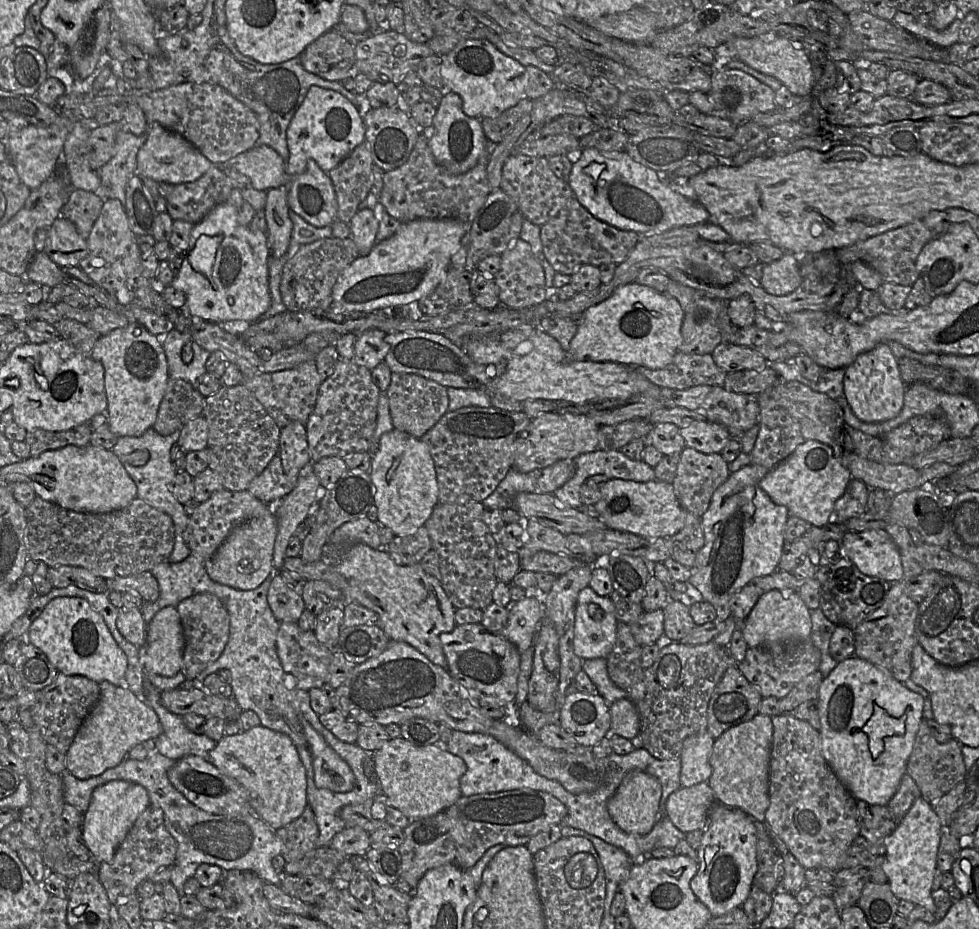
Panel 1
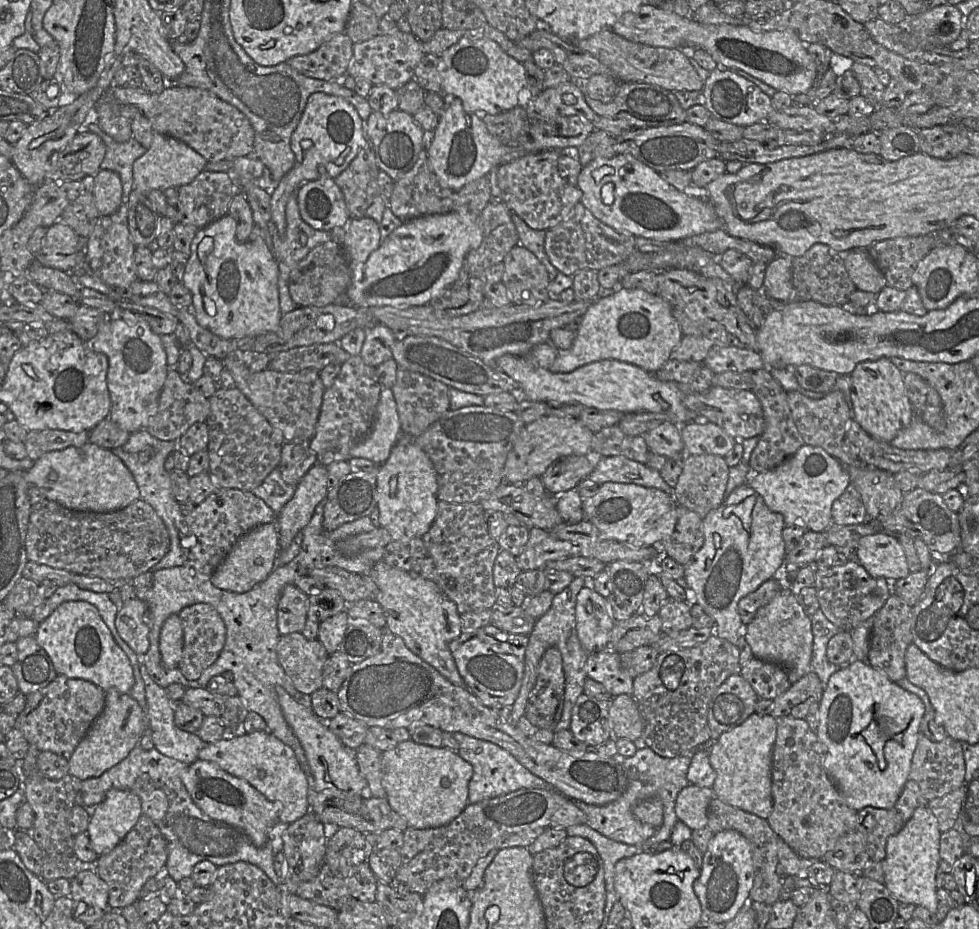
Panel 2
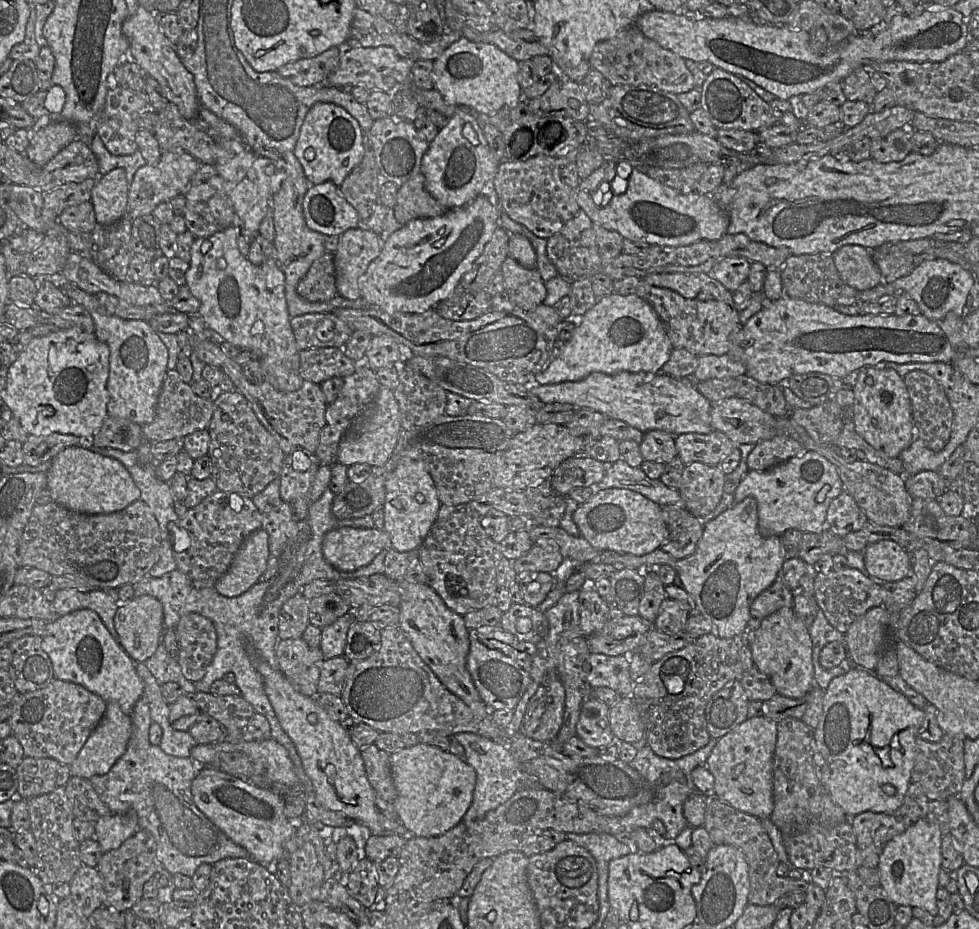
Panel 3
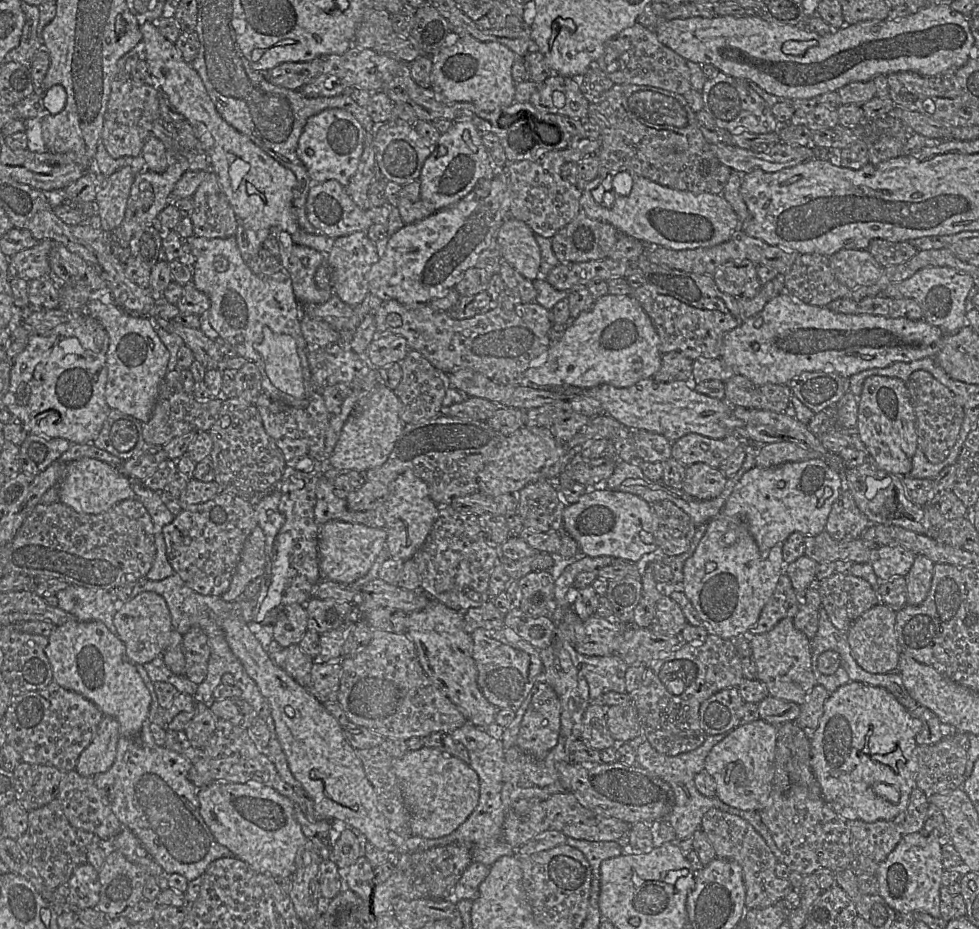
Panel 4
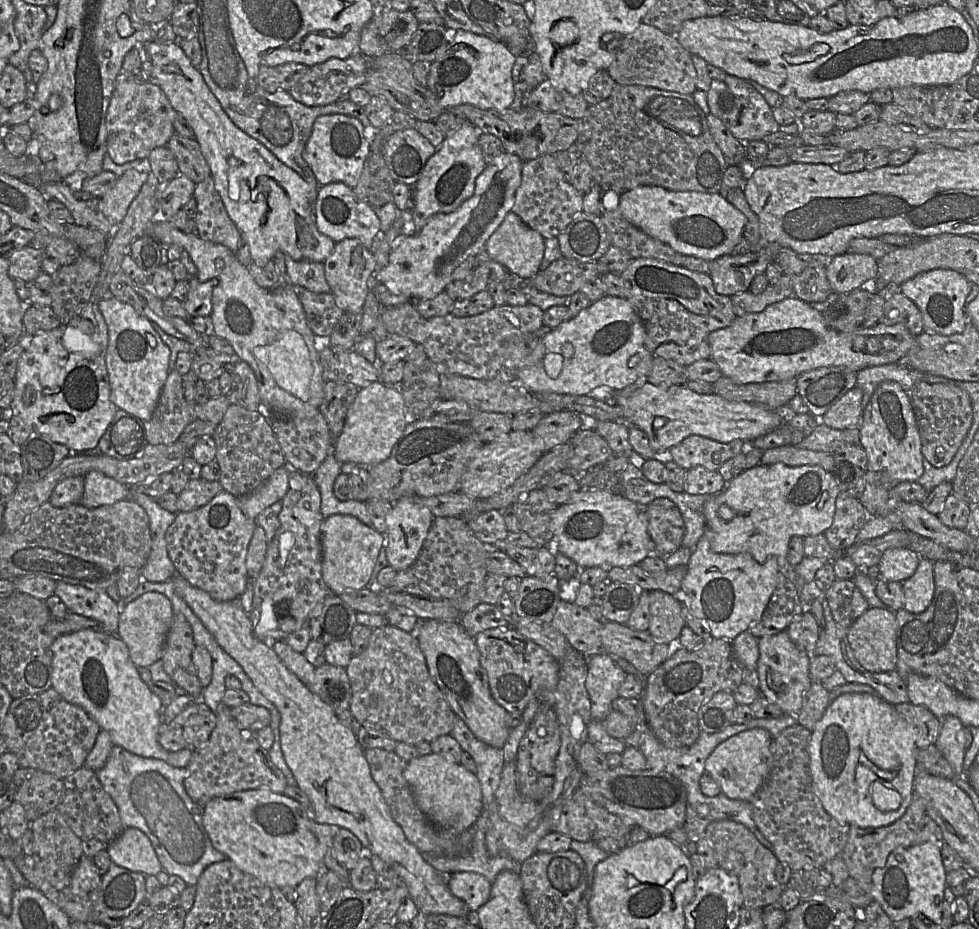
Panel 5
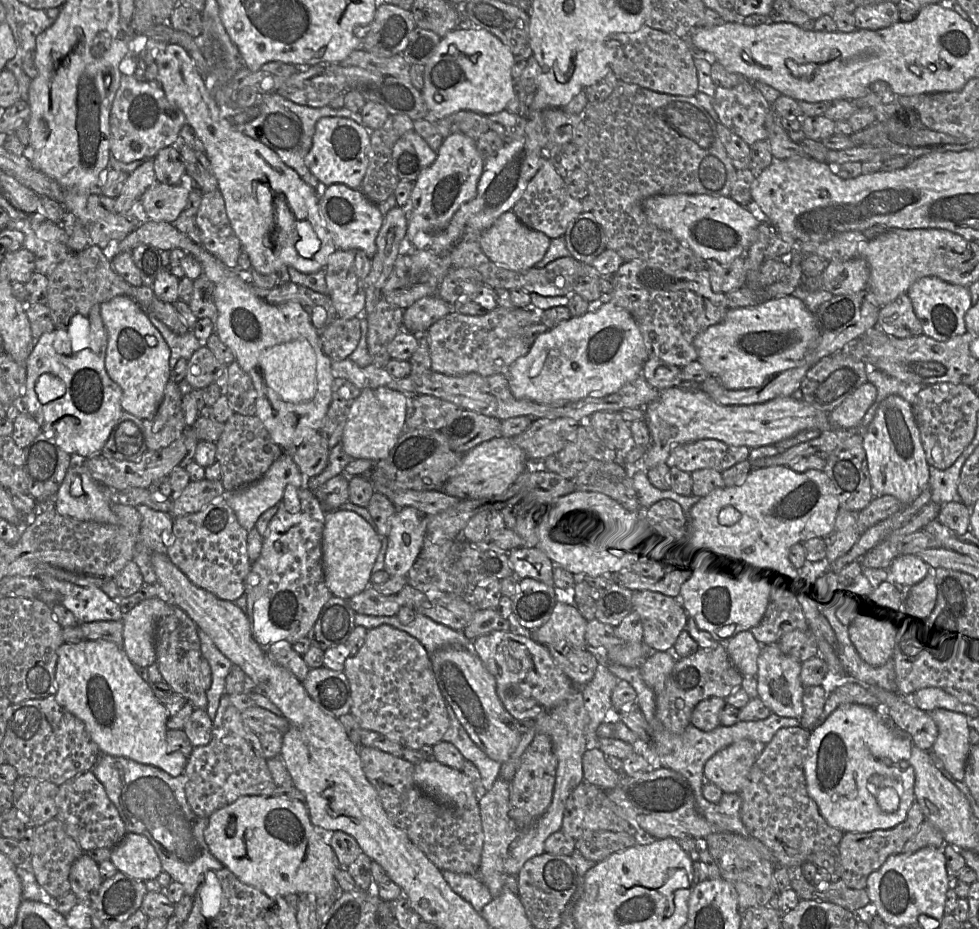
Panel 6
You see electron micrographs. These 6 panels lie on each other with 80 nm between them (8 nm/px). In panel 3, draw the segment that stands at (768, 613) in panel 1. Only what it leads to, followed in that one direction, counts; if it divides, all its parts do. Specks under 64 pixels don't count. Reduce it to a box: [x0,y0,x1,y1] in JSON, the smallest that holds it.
[746,607,815,698]

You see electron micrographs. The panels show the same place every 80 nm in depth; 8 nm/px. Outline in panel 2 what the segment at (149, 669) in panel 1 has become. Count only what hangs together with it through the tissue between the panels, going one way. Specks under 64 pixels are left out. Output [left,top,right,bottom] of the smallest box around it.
[159,614,184,669]

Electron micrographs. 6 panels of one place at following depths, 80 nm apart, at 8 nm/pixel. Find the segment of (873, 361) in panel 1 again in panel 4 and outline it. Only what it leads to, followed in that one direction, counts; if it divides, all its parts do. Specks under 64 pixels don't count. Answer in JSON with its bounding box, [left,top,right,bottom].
[854,374,920,474]

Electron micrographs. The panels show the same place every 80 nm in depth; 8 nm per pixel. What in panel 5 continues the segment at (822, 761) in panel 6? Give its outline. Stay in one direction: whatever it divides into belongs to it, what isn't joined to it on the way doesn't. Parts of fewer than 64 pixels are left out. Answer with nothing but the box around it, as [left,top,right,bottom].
[809,693,917,828]

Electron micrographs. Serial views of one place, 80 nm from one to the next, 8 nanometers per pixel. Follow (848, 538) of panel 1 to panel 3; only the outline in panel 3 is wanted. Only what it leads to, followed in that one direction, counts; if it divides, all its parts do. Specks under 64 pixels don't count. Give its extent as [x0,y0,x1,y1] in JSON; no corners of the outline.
[862,540,911,583]

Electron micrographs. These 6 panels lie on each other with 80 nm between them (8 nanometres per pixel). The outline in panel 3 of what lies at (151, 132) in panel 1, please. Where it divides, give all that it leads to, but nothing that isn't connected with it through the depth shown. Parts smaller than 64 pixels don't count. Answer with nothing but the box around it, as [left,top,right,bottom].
[127,149,201,220]

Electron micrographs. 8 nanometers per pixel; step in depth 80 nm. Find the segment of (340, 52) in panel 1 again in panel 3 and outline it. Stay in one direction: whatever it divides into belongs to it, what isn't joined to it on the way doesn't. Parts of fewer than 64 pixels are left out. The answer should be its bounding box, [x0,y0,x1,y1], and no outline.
[277,46,343,86]

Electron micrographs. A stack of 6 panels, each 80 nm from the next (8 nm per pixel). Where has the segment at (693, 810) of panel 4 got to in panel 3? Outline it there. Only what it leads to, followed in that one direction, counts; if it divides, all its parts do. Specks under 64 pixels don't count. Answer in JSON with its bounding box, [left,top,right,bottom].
[620,737,717,851]

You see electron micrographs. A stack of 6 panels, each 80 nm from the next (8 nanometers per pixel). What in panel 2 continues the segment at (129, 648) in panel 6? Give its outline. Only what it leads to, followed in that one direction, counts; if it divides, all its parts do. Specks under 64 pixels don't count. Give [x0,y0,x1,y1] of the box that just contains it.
[115,599,149,655]

